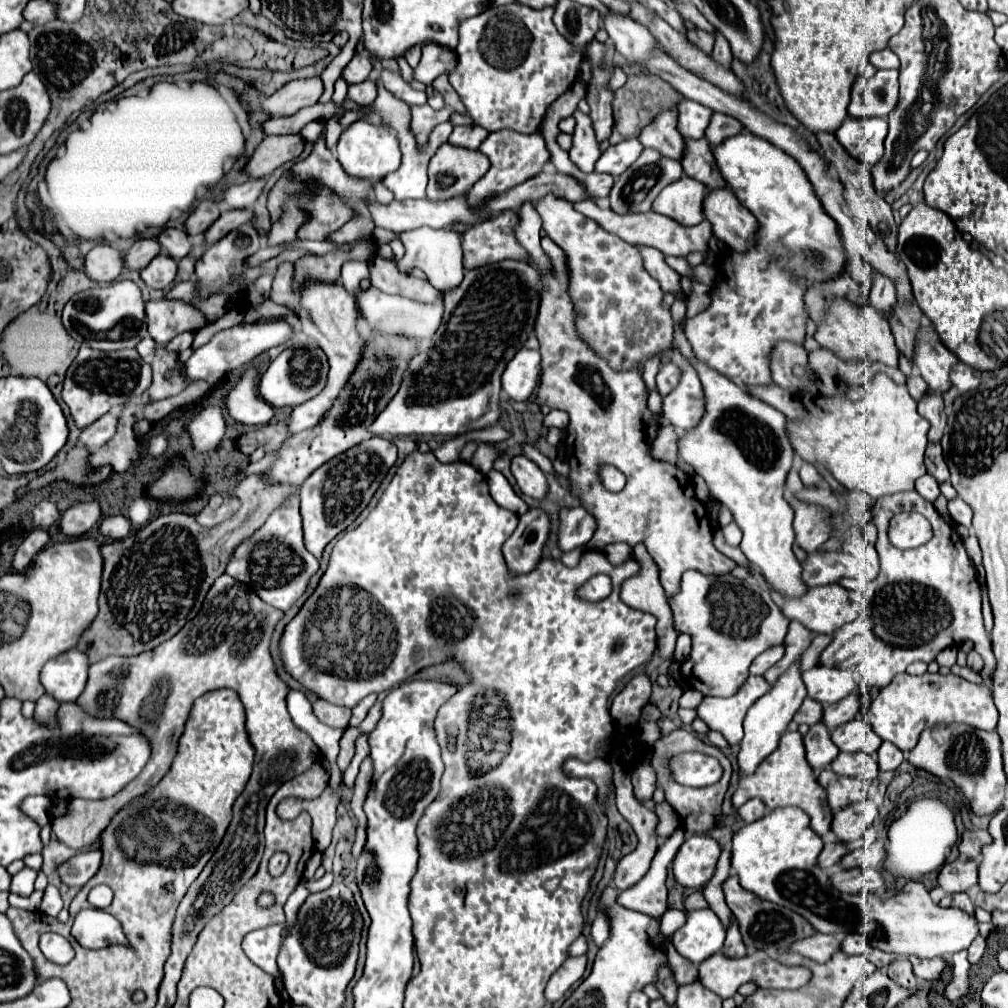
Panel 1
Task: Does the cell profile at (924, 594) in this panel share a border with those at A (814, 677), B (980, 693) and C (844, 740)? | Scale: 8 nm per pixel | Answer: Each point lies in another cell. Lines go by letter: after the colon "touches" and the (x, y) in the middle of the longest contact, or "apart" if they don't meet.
A: touches (830, 667)
B: touches (892, 679)
C: apart

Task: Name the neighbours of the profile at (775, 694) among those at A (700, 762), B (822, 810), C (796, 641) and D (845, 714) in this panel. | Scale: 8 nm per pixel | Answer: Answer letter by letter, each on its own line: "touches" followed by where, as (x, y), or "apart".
A: apart
B: touches (766, 757)
C: touches (785, 671)
D: apart

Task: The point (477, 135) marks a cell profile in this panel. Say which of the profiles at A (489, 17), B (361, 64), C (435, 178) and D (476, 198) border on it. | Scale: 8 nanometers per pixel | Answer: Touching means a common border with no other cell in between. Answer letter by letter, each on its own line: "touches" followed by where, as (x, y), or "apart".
A: touches (482, 127)
B: apart
C: touches (462, 146)
D: touches (483, 140)

